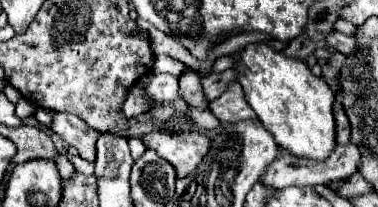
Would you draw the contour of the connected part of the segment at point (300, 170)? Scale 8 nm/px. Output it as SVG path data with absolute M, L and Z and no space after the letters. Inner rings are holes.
M346 144L346 146L336 146L334 152L322 160L322 162L314 162L314 160L306 160L306 158L296 158L292 154L280 156L274 162L270 162L270 166L266 168L266 172L258 178L258 182L262 182L264 186L270 188L286 188L286 186L316 186L316 184L328 184L332 180L344 180L350 178L354 174L354 170L358 170L358 162L360 162L360 152L354 144Z

